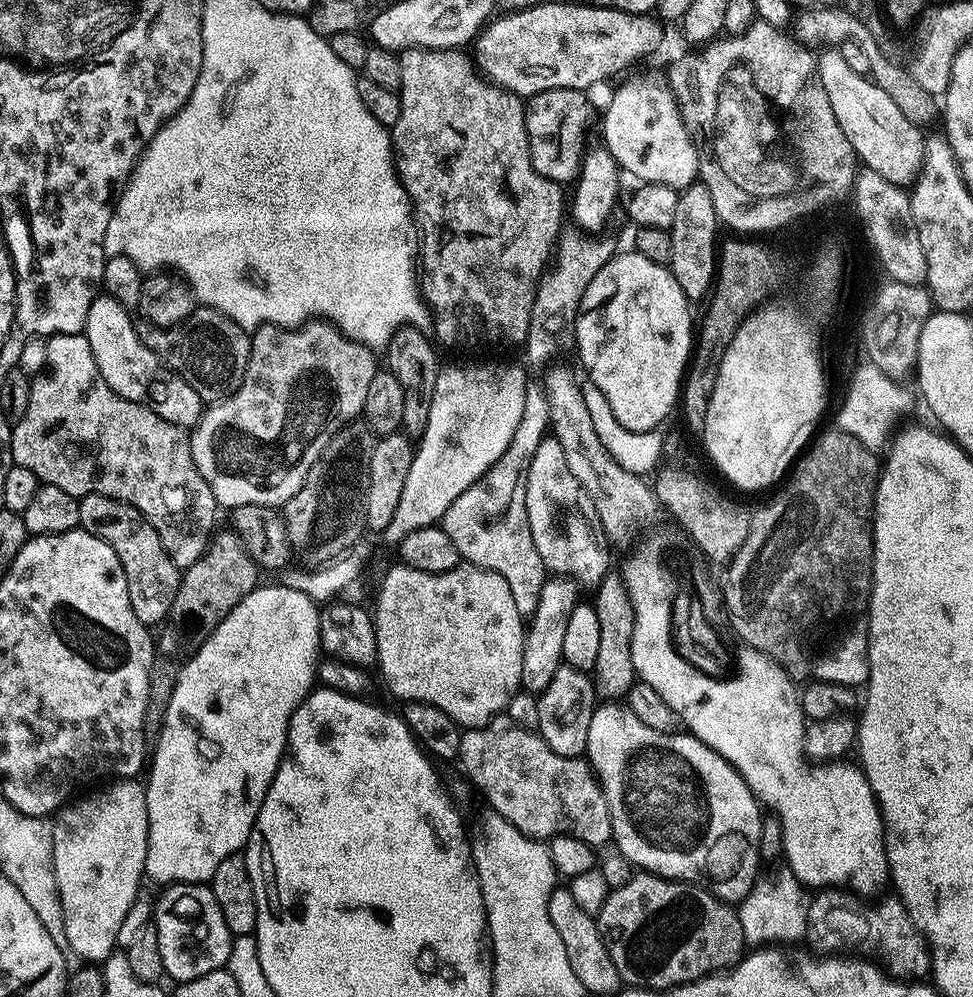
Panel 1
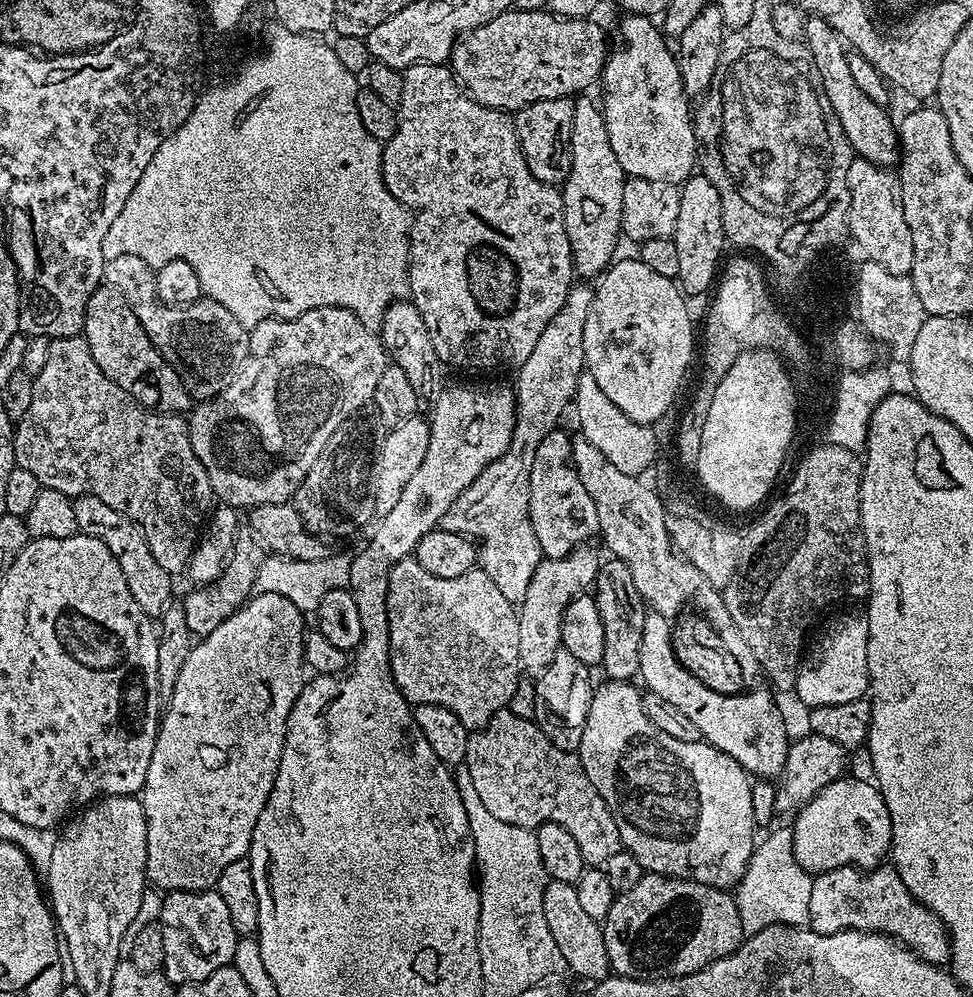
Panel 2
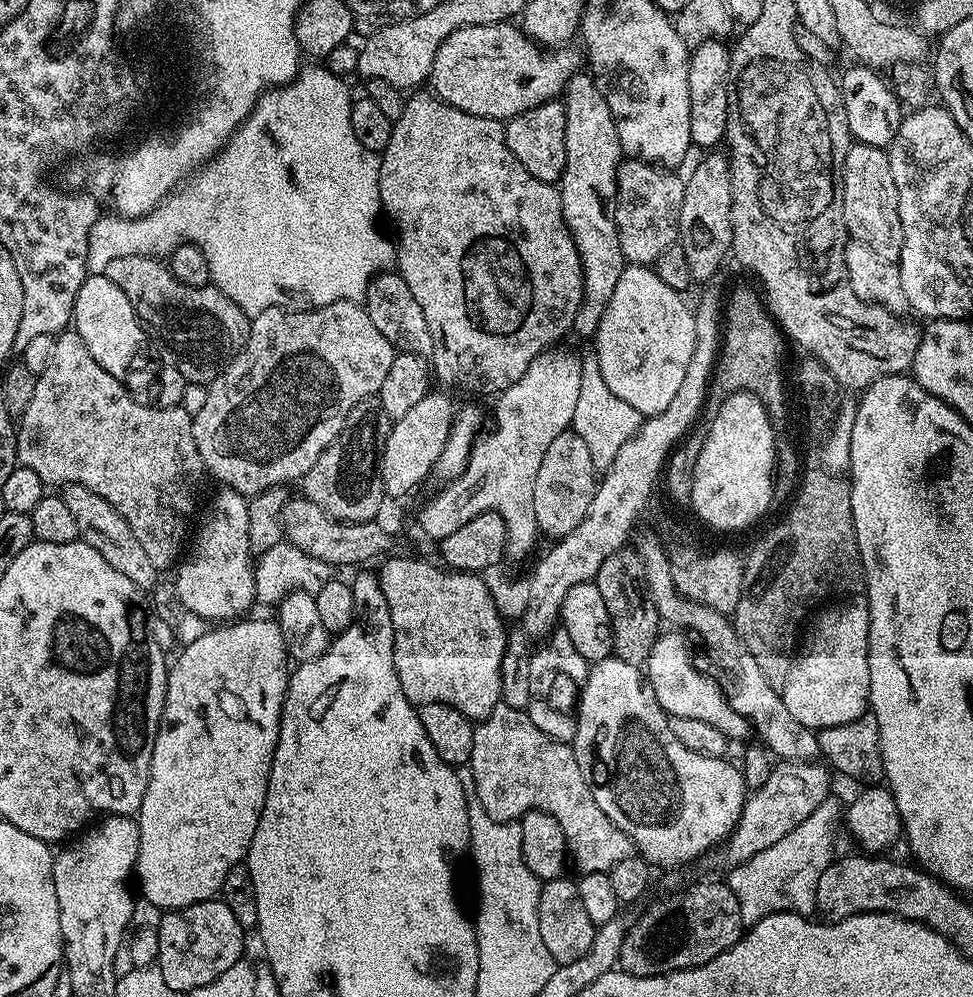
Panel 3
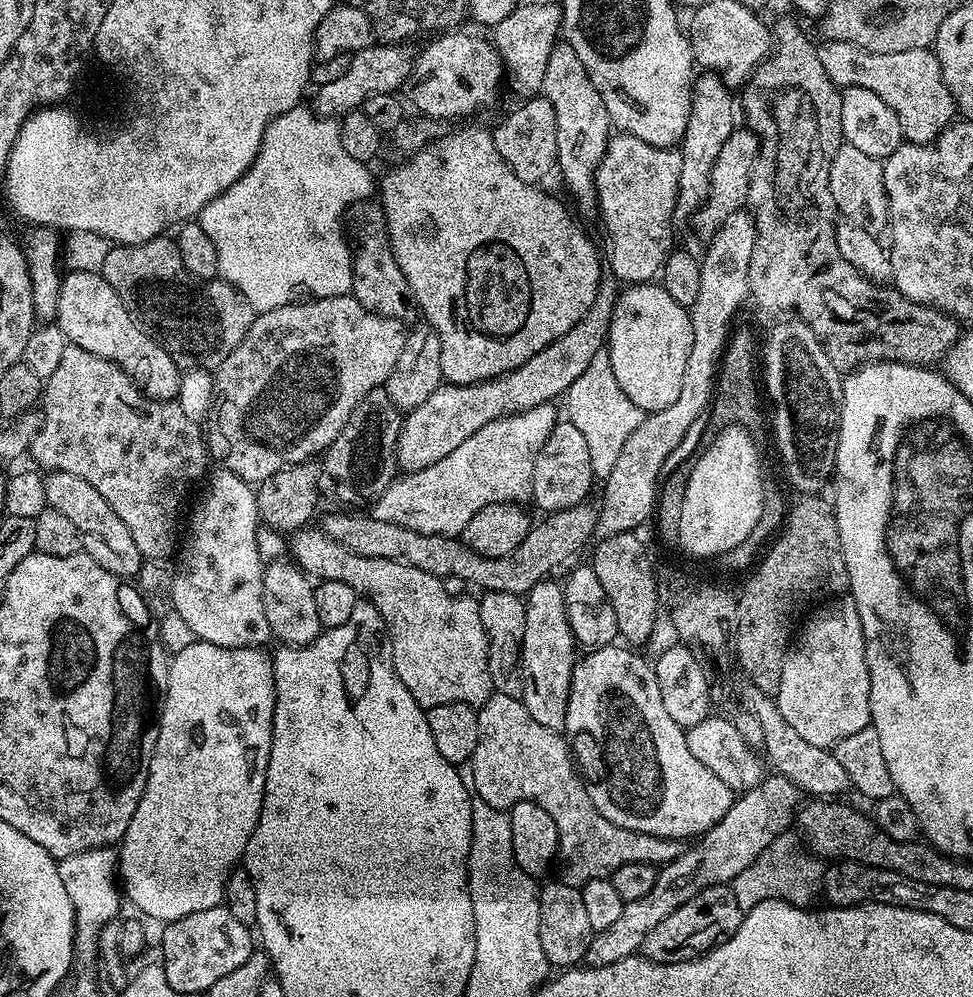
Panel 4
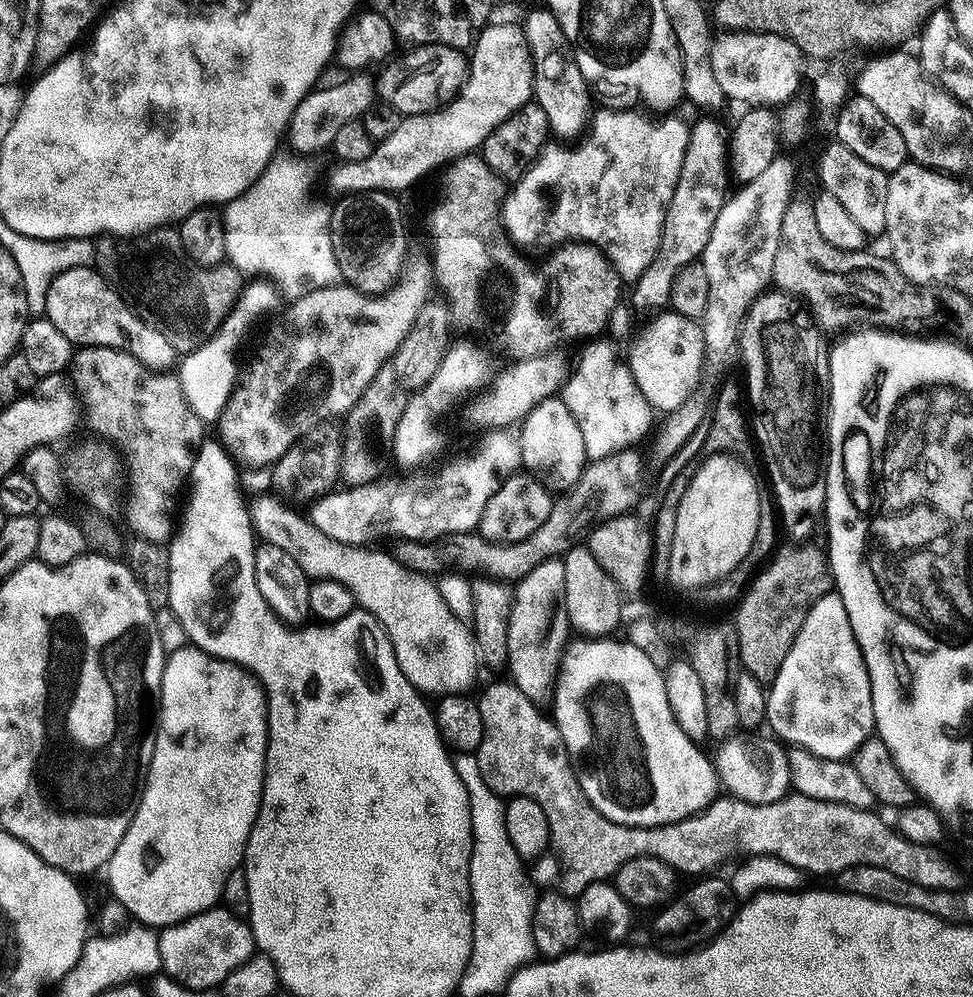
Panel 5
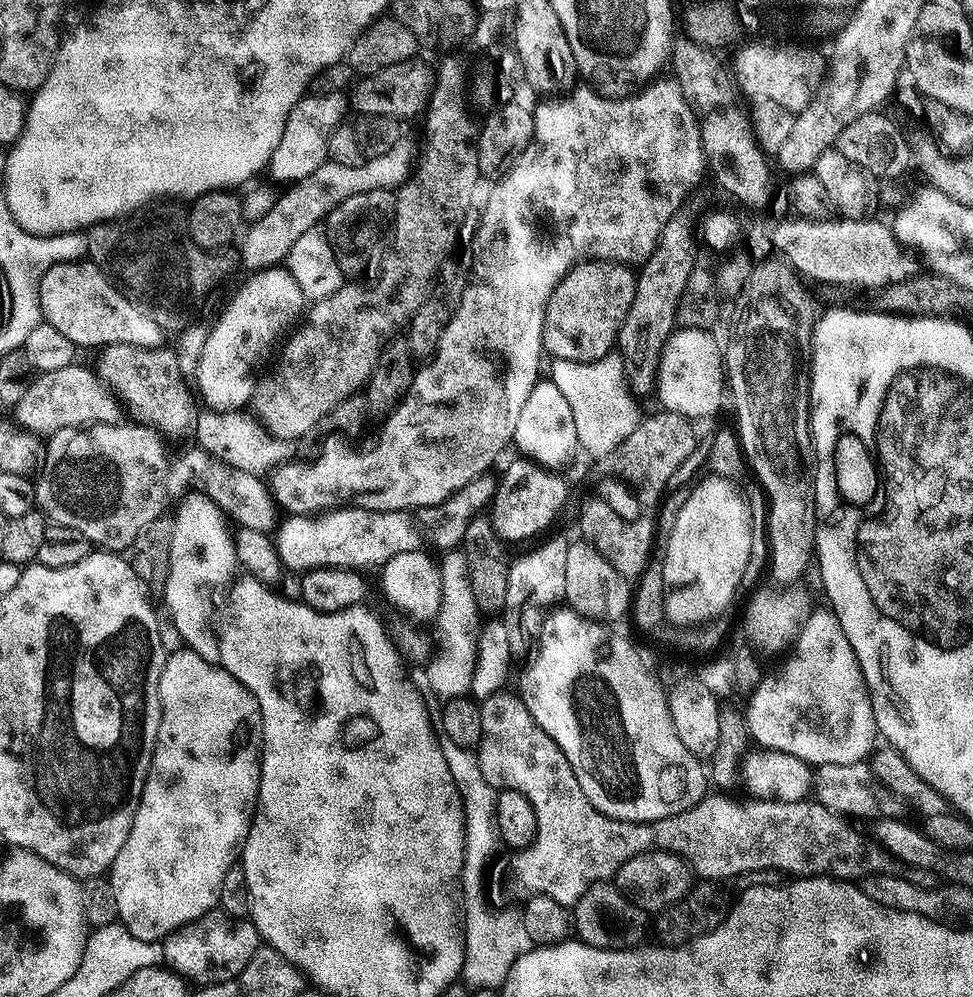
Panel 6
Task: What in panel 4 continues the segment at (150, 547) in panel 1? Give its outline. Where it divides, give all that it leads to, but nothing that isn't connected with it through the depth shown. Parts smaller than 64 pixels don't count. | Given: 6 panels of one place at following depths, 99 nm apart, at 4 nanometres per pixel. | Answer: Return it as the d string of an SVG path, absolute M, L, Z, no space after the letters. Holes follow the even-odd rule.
M48 472L44 476L46 486L46 502L49 508L58 510L78 529L80 535L80 547L83 552L102 570L110 570L110 574L121 578L136 578L140 568L145 564L145 558L134 543L134 537L130 530L126 530L126 522L114 514L110 502L86 482L86 478L78 478L78 474L66 474L65 472Z

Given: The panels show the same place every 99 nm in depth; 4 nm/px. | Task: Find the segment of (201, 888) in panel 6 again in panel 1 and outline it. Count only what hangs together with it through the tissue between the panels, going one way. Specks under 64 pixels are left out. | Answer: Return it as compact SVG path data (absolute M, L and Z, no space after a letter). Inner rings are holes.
M272 584L269 588L258 586L234 610L222 618L222 622L206 638L204 643L195 649L192 657L183 661L177 685L174 686L173 697L170 699L169 709L166 710L165 722L161 727L160 736L154 741L156 753L150 756L150 771L147 773L146 787L146 814L148 815L148 845L146 846L146 862L144 871L147 879L153 880L159 886L169 884L202 884L211 881L214 870L218 870L218 862L237 855L247 845L248 839L256 825L258 814L262 810L262 802L274 782L274 774L280 769L280 762L288 746L288 723L294 710L302 704L313 691L317 683L318 661L322 656L320 646L320 608L306 593L298 589L285 586L279 588Z

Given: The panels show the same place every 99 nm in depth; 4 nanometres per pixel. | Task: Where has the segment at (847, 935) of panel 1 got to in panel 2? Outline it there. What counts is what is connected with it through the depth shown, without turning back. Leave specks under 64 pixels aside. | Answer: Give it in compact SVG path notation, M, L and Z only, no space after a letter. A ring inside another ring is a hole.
M851 864L819 873L810 890L810 918L807 927L818 934L838 934L849 930L882 932L900 941L915 956L928 964L944 966L952 958L952 940L943 922L910 890L891 866L871 870L854 868Z

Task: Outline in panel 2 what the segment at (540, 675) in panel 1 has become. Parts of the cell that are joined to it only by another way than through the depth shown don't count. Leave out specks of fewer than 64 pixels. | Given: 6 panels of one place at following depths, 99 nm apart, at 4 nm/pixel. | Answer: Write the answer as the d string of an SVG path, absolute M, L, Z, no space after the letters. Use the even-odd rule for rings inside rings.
M592 546L575 548L562 558L541 559L534 578L530 578L530 587L526 598L518 606L518 658L520 667L529 677L535 678L554 662L554 654L561 652L562 614L574 598L585 595L595 585L596 575L600 572L602 556Z

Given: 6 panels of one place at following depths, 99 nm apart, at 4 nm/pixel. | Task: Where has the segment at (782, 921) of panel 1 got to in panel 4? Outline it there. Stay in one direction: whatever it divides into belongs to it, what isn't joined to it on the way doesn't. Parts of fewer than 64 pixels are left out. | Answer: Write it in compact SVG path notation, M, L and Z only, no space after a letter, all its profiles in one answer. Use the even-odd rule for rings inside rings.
M792 834L777 836L774 843L766 846L766 850L762 850L762 854L758 854L758 858L754 858L754 862L750 862L750 866L746 866L746 870L742 870L742 874L738 874L738 878L732 880L730 887L734 899L738 901L738 906L744 913L758 906L758 902L767 900L790 902L799 908L808 908L817 903L816 899L818 901L821 899L825 861L801 847L797 837L793 836Z

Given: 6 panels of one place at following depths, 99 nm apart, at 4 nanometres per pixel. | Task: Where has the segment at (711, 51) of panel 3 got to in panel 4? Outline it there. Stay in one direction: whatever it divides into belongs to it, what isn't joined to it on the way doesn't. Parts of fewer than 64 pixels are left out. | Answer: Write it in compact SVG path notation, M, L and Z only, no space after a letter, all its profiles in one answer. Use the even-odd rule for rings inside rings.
M705 71L700 75L697 75L692 82L690 118L688 119L688 125L684 131L684 136L678 145L678 151L682 158L682 170L678 174L678 198L676 199L674 214L672 215L673 221L675 221L677 225L687 225L706 202L708 191L710 190L710 170L714 170L714 161L718 159L718 153L722 150L723 144L726 143L726 138L730 138L733 127L738 120L737 113L736 116L732 113L732 104L734 108L733 89L724 84L722 78L716 75L715 72Z

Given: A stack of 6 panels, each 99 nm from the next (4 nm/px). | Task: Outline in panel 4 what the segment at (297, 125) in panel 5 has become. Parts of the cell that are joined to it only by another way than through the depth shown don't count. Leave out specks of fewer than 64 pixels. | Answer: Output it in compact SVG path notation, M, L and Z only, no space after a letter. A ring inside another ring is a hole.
M376 42L372 47L364 48L362 51L355 53L347 69L347 73L341 79L327 83L315 89L316 104L314 103L314 111L321 118L339 118L346 112L355 112L363 105L366 98L370 98L374 94L382 94L383 92L395 93L396 88L405 87L406 81L412 75L413 53L407 52L407 47L401 46L396 42Z

